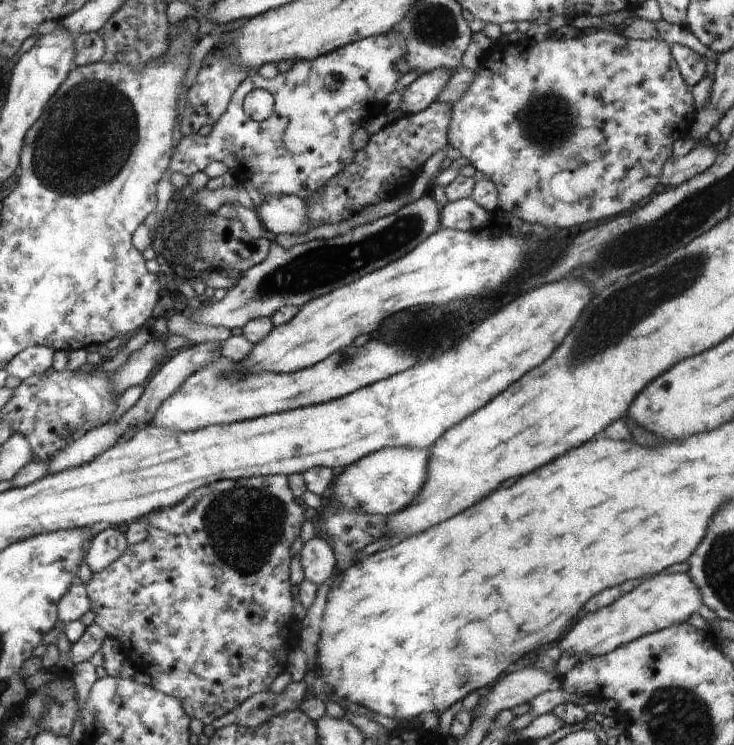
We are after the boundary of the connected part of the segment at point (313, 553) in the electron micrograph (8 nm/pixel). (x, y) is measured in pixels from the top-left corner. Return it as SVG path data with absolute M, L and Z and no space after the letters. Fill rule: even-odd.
M322 534L303 544L301 562L304 577L317 586L326 582L337 566L333 549Z

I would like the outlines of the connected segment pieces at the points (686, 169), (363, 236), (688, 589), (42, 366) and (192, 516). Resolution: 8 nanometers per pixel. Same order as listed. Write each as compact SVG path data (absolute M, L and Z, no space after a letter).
M715 142L710 146L700 144L680 160L671 157L661 171L661 184L666 188L674 187L709 170L718 156L715 147Z
M422 196L389 216L354 227L347 234L329 240L295 244L289 250L273 242L268 257L261 264L247 269L236 286L228 289L223 300L196 310L190 321L200 326L224 326L232 331L243 329L252 320L271 318L287 305L299 310L313 299L351 284L405 256L441 228L437 202L430 196Z
M687 573L658 574L648 577L631 592L622 594L613 604L594 613L587 613L582 620L576 620L574 626L562 637L560 646L564 653L577 655L581 660L586 657L600 657L612 653L616 648L625 646L639 637L686 623L692 614L699 612L703 605L703 595L699 587Z
M29 347L11 359L9 373L21 381L32 376L42 375L52 369L54 354L55 351L49 347Z
M283 475L225 479L200 486L190 492L185 500L175 506L157 509L146 516L147 538L139 544L128 546L110 567L93 574L84 586L91 600L91 610L96 614L95 624L112 640L120 642L120 651L127 662L138 673L152 678L151 688L163 694L178 698L186 715L202 720L204 725L212 724L219 717L236 709L255 693L268 691L274 679L286 671L288 654L298 644L299 620L294 616L295 596L292 594L289 567L291 547L301 536L305 524L306 508L297 501L289 488L289 479Z

